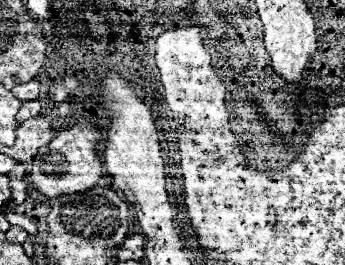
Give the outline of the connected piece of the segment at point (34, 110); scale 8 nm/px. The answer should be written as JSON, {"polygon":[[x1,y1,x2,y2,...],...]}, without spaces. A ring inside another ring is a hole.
{"polygon":[[32,100,32,102,24,102,16,114,16,122,22,124,24,120,30,120,30,118,36,118,40,114,40,102,38,100]]}

